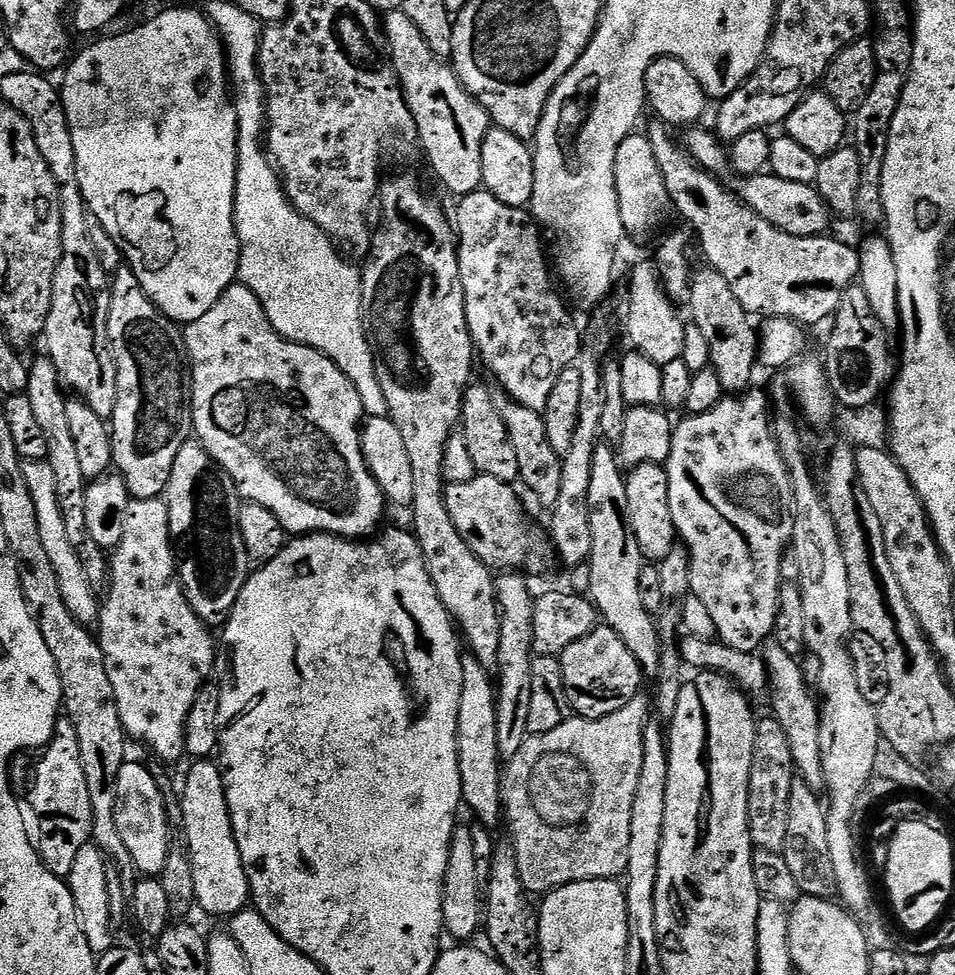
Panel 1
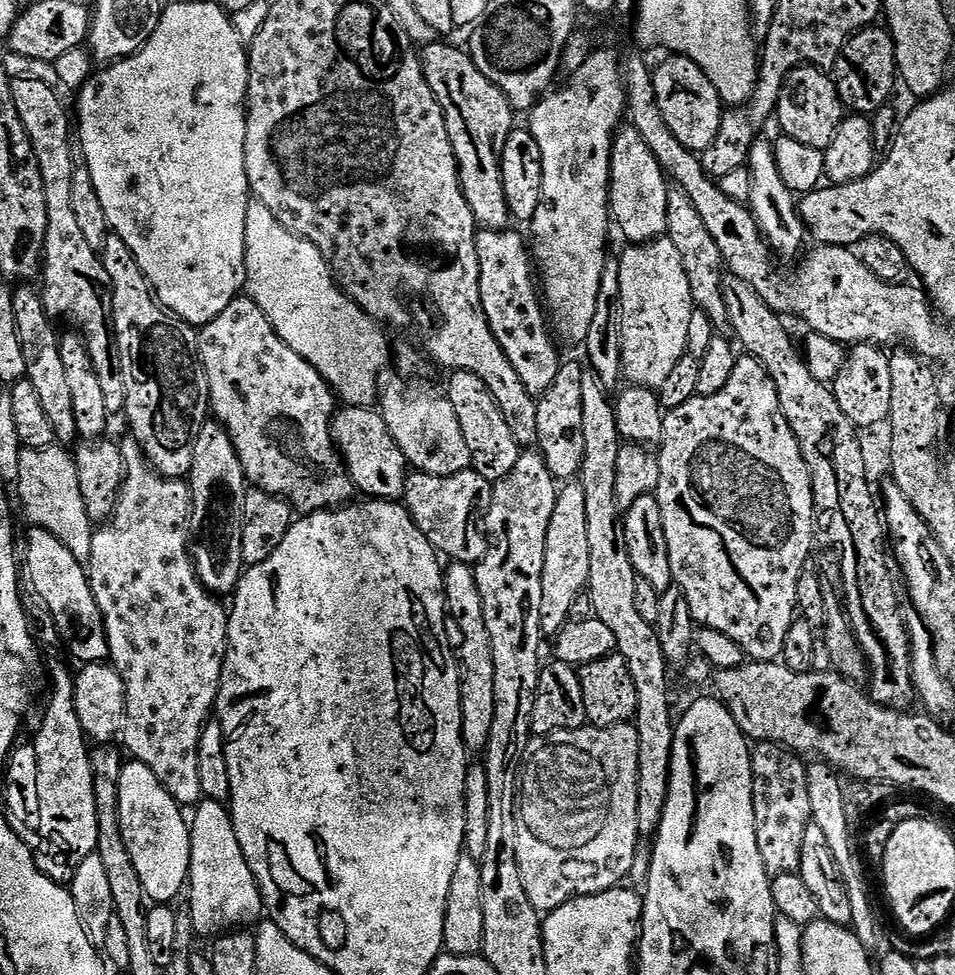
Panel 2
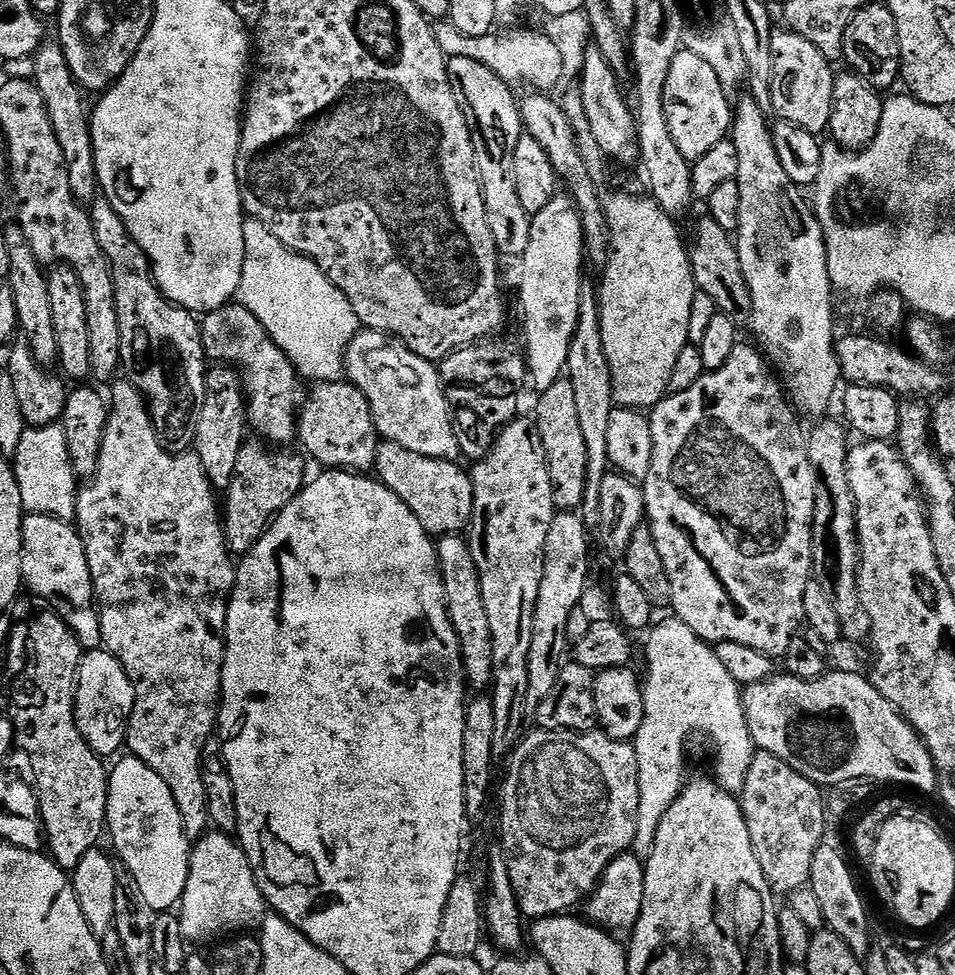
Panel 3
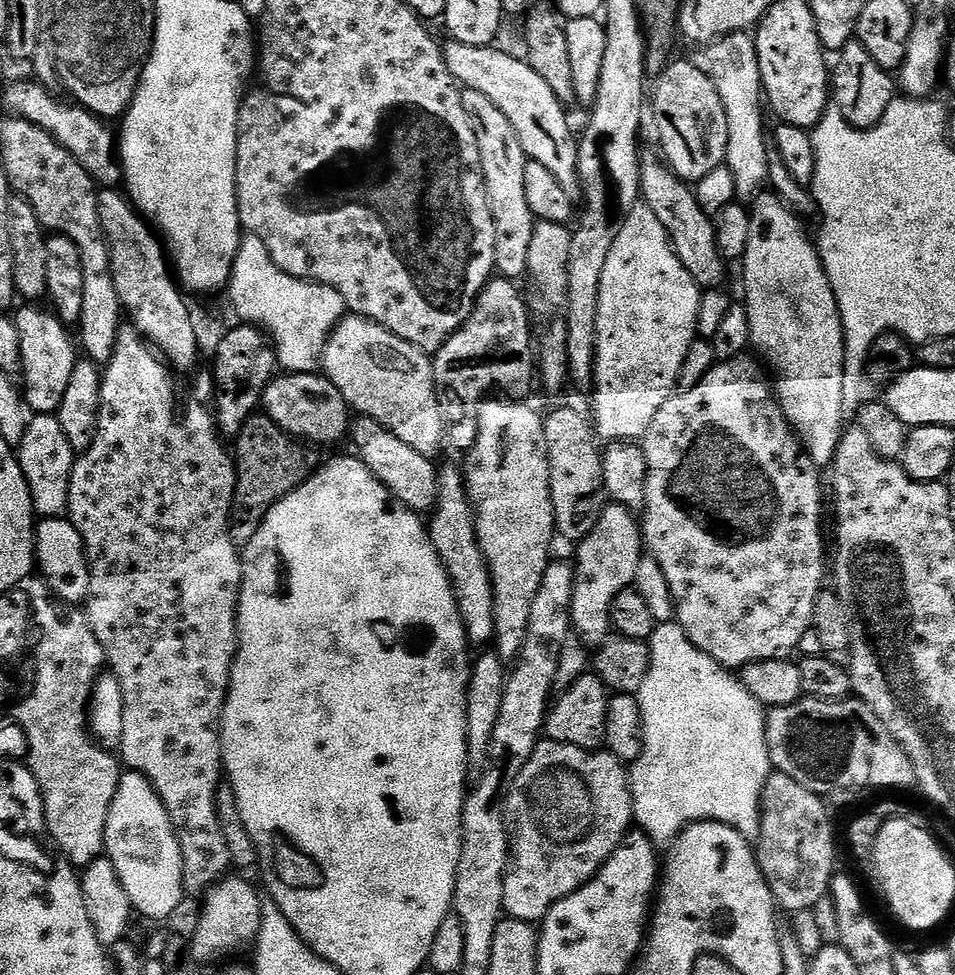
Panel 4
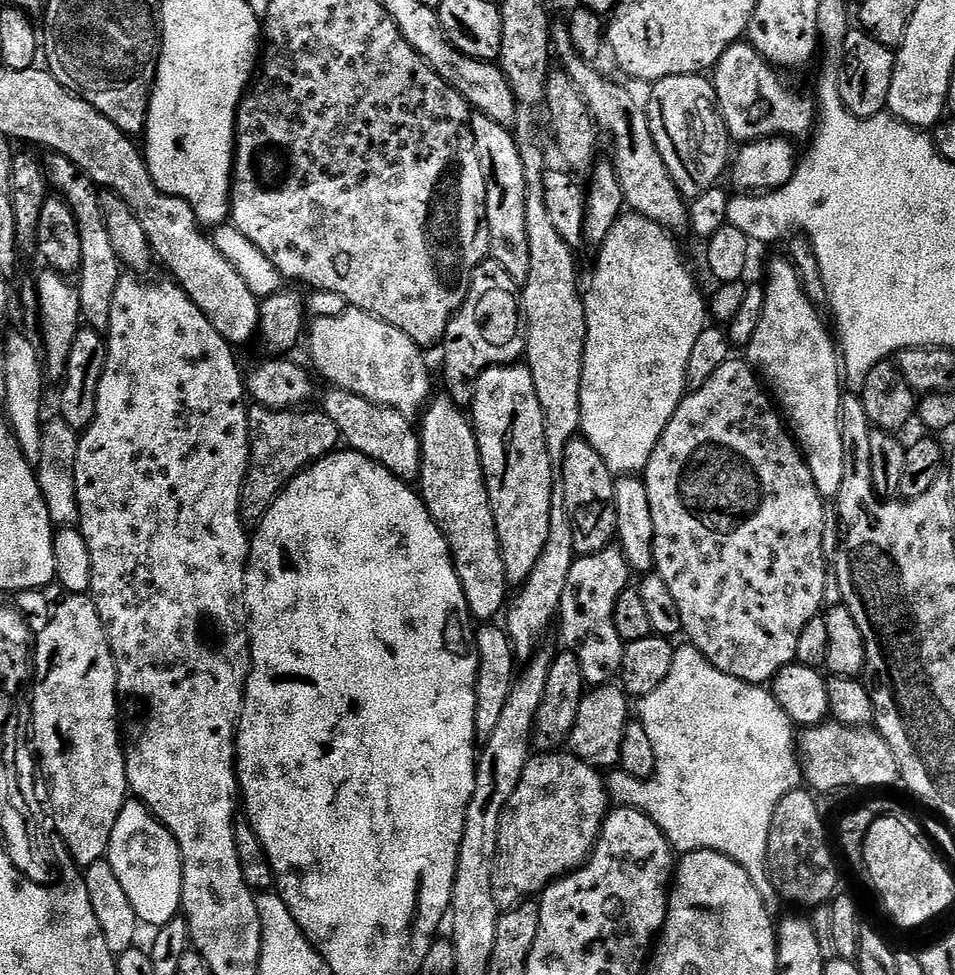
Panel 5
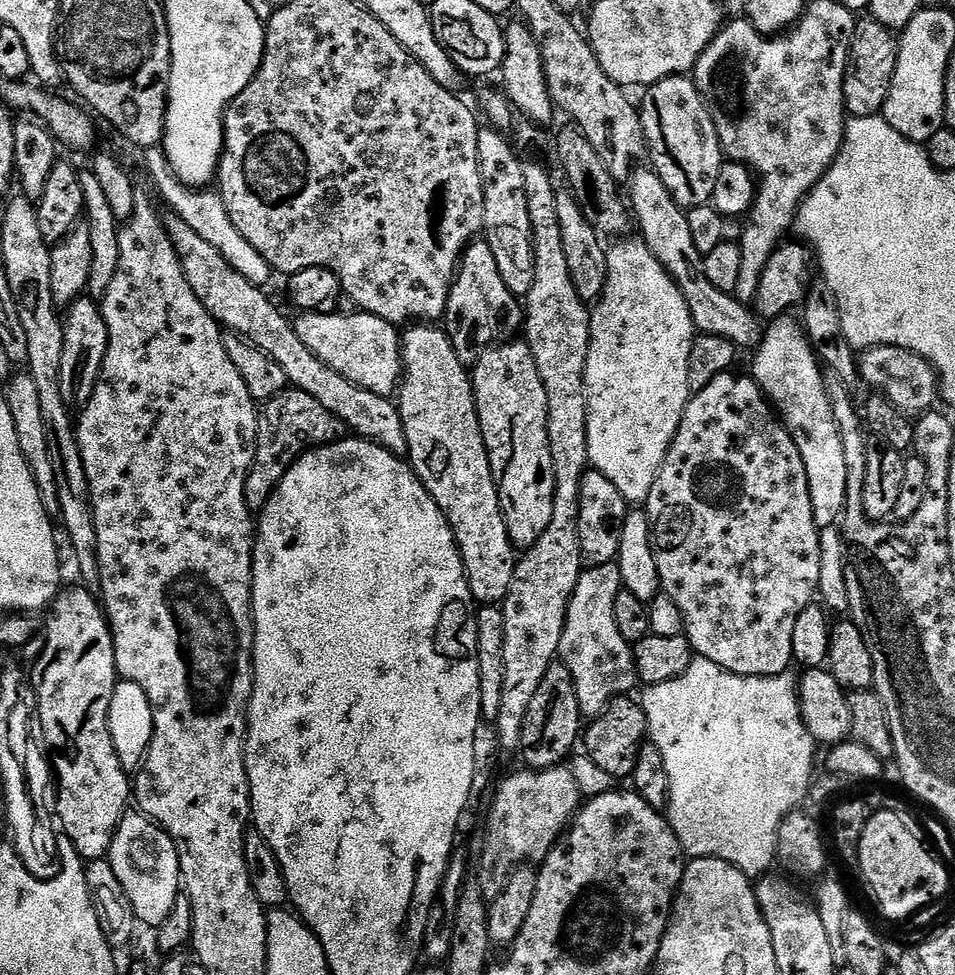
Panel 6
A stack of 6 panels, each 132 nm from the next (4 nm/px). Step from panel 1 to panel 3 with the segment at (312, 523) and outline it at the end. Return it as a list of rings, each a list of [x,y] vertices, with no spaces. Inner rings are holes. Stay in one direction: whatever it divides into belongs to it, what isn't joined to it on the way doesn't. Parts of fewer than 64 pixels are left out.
[[[229,302],[207,313],[199,321],[199,326],[205,357],[235,368],[243,379],[251,431],[269,445],[291,445],[288,443],[298,436],[298,413],[302,407],[302,377],[292,365],[291,358],[272,341],[262,322],[258,322],[258,318],[239,302]]]

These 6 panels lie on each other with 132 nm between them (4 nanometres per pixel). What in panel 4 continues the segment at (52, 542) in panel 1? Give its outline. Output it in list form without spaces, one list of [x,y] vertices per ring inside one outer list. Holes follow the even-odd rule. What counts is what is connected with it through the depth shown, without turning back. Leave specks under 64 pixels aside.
[[[36,414],[29,419],[26,438],[22,438],[18,449],[18,459],[22,474],[30,486],[37,517],[63,517],[68,510],[72,465],[76,463],[78,456],[72,451],[62,430],[59,415]]]

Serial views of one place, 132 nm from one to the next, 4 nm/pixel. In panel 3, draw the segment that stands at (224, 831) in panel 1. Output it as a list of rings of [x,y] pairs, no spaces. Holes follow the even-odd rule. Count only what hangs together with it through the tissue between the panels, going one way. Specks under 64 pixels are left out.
[[[209,831],[191,847],[186,890],[178,905],[182,934],[189,945],[215,945],[225,938],[251,933],[259,929],[269,912],[244,849],[229,833]]]

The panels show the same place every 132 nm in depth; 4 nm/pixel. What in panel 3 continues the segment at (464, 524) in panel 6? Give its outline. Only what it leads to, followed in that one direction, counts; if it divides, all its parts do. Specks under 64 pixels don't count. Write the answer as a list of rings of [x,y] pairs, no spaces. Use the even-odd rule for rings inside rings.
[[[463,535],[445,536],[436,544],[436,557],[440,563],[444,597],[448,603],[448,617],[460,640],[460,657],[464,660],[467,683],[484,690],[492,687],[494,650],[490,638],[490,621],[486,618],[486,602],[482,602],[482,582],[474,562],[471,543]]]

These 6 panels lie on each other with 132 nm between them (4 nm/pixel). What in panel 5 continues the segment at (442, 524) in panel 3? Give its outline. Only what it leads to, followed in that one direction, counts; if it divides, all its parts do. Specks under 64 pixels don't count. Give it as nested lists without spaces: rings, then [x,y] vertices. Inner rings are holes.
[[[333,387],[332,392],[324,396],[322,411],[338,426],[343,443],[351,451],[360,452],[372,460],[377,460],[382,467],[390,470],[399,480],[412,482],[420,475],[420,434],[414,427],[413,421],[393,408],[383,408],[380,404],[372,404],[366,398],[355,396],[349,392],[343,392],[341,388]]]

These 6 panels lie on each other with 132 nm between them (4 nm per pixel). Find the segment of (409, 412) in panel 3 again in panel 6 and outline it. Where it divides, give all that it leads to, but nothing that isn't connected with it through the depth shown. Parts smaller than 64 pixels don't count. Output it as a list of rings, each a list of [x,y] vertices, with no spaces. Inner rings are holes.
[[[328,310],[297,316],[300,317],[295,317],[294,323],[298,338],[302,338],[308,349],[326,362],[330,370],[338,370],[338,374],[354,382],[354,386],[379,396],[391,397],[397,391],[402,379],[402,336],[397,325],[387,324],[382,318],[359,310],[351,316],[333,314]]]

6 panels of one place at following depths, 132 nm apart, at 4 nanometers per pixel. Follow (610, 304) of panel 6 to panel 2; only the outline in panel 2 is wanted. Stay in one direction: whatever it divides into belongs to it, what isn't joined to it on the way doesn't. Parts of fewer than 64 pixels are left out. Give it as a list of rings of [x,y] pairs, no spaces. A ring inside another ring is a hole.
[[[667,238],[625,247],[620,262],[620,329],[622,373],[629,385],[659,390],[662,382],[686,355],[686,333],[694,310],[682,257]]]

